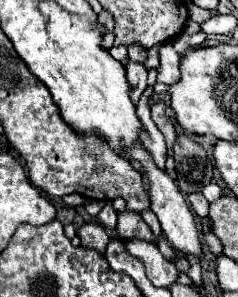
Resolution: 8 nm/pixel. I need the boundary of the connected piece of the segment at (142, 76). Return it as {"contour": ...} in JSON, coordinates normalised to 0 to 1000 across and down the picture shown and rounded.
{"contour":[[[538,202],[529,209],[529,256],[538,256],[546,290],[555,290],[546,330],[563,337],[563,357],[580,357],[580,337],[588,337],[597,310],[613,303],[613,256],[622,256],[622,242],[613,242],[613,229],[597,215]]]}

